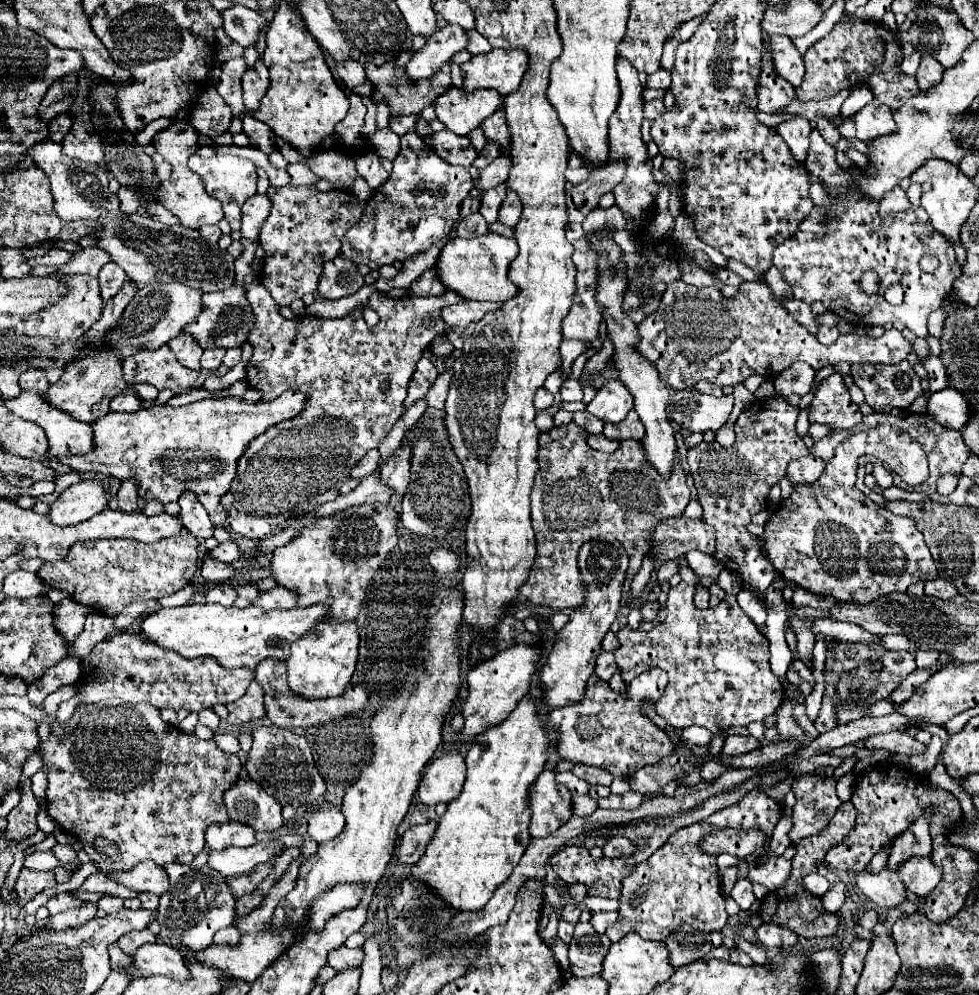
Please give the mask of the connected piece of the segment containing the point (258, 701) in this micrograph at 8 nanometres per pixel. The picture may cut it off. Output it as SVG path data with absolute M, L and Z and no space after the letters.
M258 680L250 682L246 694L240 700L226 706L228 712L230 712L228 722L230 724L244 724L244 722L250 722L250 720L264 718L266 712L264 712L262 698L264 698L264 692L262 692L262 686L258 684Z

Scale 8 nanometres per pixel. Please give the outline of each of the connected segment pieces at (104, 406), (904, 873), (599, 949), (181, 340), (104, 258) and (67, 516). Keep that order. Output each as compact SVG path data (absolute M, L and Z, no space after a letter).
M126 280L126 284L122 284L120 292L112 300L106 302L104 312L102 312L102 318L86 332L90 350L86 352L84 358L74 360L72 364L68 364L64 376L56 384L50 384L50 388L46 392L46 400L54 408L58 408L58 410L62 410L62 412L66 412L70 416L74 416L76 420L88 422L88 424L92 424L98 418L102 418L102 416L108 414L110 400L116 394L120 394L126 388L126 384L124 384L124 378L122 378L122 366L118 362L118 354L112 352L112 350L108 350L108 348L104 348L104 336L118 322L120 314L124 312L126 304L132 300L132 296L134 296L136 290L138 290L136 282Z
M926 856L926 858L910 858L898 868L898 876L904 882L906 890L910 890L912 894L924 898L942 880L942 870L932 864L930 856Z
M578 922L570 944L570 968L574 976L598 976L602 960L610 950L610 938L598 934L588 922Z
M180 334L174 340L170 340L168 348L172 348L176 360L182 366L186 366L190 370L200 370L200 356L202 356L204 350L198 346L198 342L192 336L188 336L188 334L182 336Z
M82 248L78 252L72 254L70 262L64 264L64 266L58 266L58 268L52 268L52 266L36 266L32 270L34 276L50 276L50 274L68 274L68 276L74 276L74 274L90 274L90 276L96 276L100 272L100 268L104 264L108 264L112 258L108 256L108 252L102 252L102 248Z
M88 480L66 488L48 510L48 518L56 526L80 524L108 506L108 494L102 482Z

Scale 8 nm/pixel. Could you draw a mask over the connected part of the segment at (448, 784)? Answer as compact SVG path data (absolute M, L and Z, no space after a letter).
M446 752L444 756L432 760L420 780L418 798L432 806L440 802L450 802L462 792L466 780L464 756L458 752Z

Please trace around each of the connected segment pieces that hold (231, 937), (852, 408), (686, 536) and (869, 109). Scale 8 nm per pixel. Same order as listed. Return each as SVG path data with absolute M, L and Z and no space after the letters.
M230 926L230 928L222 928L222 932L214 934L214 944L236 944L240 938L238 928Z
M834 372L820 382L810 402L810 424L824 424L830 432L848 430L862 422L862 414L850 400L850 392L844 386L842 374Z
M666 518L660 520L656 530L650 536L648 554L658 562L680 560L686 552L698 550L702 554L716 554L716 534L710 524L702 518Z
M878 100L868 102L860 112L854 116L856 130L860 140L874 140L878 136L888 136L898 132L898 126L894 124L892 110L884 104L878 104Z

